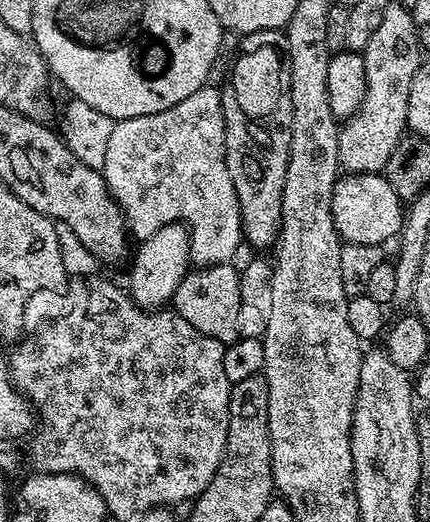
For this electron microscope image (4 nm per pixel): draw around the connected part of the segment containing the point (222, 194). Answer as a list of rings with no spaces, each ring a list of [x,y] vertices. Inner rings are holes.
[[[202,86],[199,92],[191,92],[187,100],[179,100],[175,108],[167,108],[167,112],[155,112],[151,116],[135,116],[114,121],[111,128],[111,136],[107,143],[107,160],[103,164],[101,173],[105,176],[105,183],[111,192],[111,196],[121,205],[121,213],[125,215],[125,225],[132,237],[144,240],[155,236],[159,228],[163,228],[172,222],[179,222],[189,227],[189,260],[194,267],[220,266],[228,263],[229,258],[240,246],[243,246],[241,232],[241,213],[239,212],[239,200],[235,196],[235,184],[231,184],[231,176],[227,172],[227,160],[225,159],[225,117],[223,116],[223,104],[221,92],[216,86]]]

